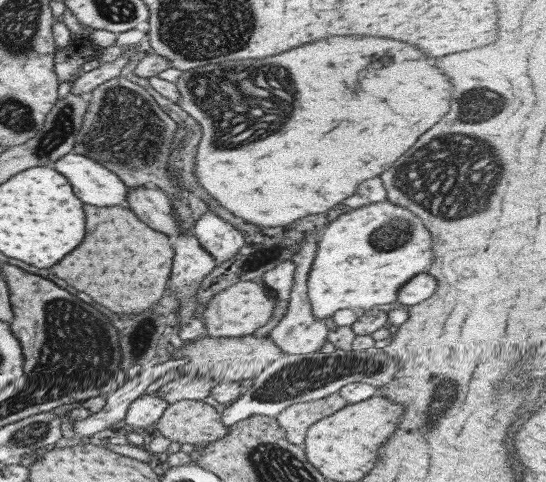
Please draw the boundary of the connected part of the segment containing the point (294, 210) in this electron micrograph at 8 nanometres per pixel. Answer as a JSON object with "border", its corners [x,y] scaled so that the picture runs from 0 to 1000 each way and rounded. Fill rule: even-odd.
{"border":[[[610,77],[493,122],[370,135],[333,149],[319,174],[328,193],[322,216],[368,263],[353,342],[361,380],[423,446],[474,471],[522,471],[643,409],[661,376],[709,355],[775,272],[815,239],[826,193],[822,168],[764,102],[683,77]],[[526,147],[537,189],[529,239]]]}

